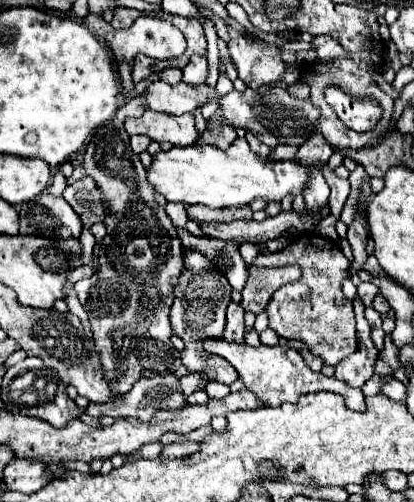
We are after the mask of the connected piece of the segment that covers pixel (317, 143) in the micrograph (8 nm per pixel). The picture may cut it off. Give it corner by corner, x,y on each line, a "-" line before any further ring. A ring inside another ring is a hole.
311,134
297,150
295,154
295,162
301,166
325,166
327,160
331,158
333,148
329,146
329,142
325,142
325,138
321,138
321,134

